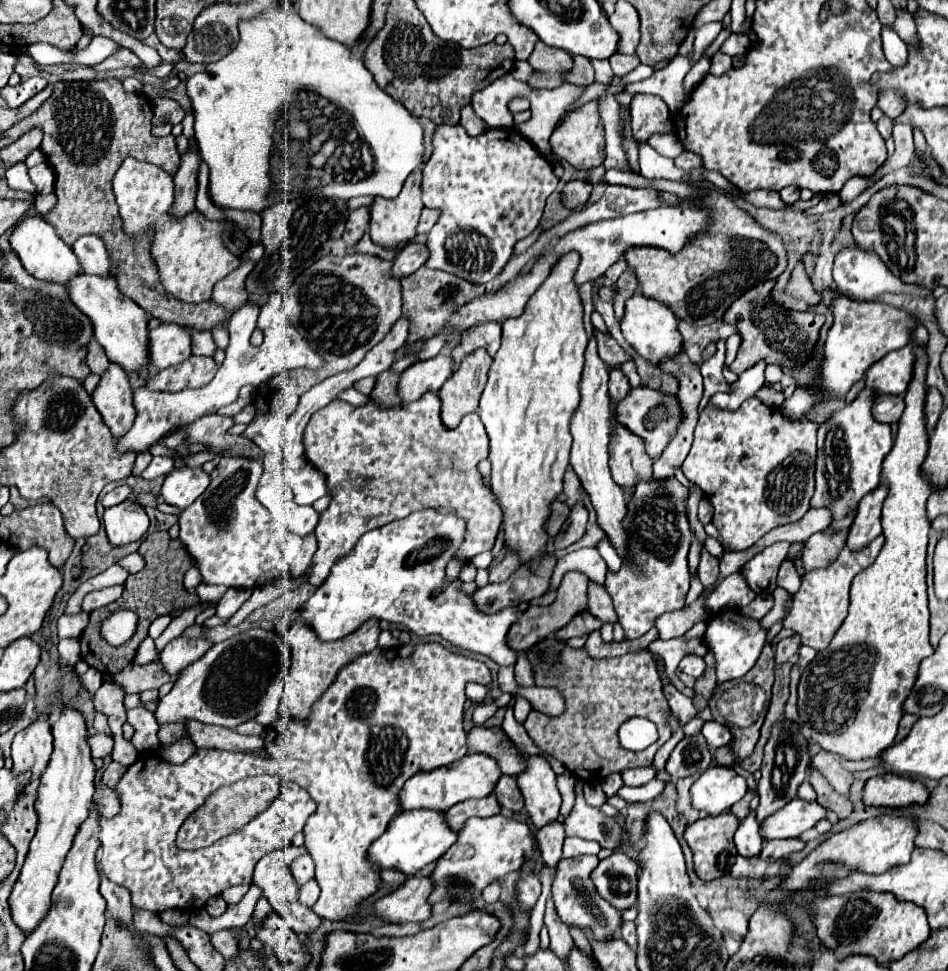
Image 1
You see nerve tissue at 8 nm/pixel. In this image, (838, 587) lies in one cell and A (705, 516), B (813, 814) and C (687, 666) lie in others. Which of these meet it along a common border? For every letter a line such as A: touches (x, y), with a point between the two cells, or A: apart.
A: apart
B: apart
C: apart

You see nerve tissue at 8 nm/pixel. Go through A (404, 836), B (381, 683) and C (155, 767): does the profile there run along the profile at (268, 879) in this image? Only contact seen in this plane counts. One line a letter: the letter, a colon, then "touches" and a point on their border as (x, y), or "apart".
A: apart
B: touches (315, 913)
C: touches (260, 859)

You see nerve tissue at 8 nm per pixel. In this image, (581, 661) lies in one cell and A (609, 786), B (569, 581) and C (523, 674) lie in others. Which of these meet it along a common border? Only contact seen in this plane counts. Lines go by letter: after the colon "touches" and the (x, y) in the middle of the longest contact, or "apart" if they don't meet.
A: touches (609, 775)
B: touches (539, 641)
C: touches (531, 666)

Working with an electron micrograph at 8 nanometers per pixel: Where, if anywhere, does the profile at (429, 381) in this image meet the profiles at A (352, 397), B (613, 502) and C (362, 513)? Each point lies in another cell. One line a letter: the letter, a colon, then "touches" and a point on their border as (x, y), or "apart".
A: apart
B: apart
C: touches (420, 396)

